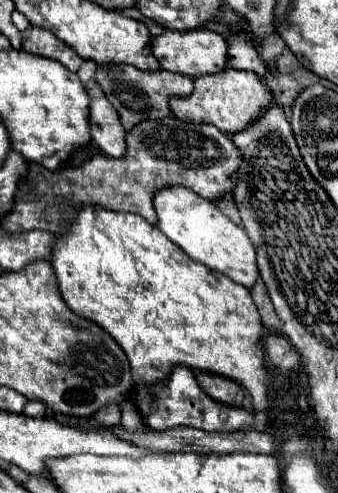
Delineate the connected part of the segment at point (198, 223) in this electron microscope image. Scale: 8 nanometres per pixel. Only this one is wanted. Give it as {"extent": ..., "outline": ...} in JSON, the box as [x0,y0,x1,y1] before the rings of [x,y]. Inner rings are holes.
{"extent":[154,188,260,288],"outline":[[[164,188],[156,192],[154,208],[158,214],[158,228],[192,260],[206,264],[208,268],[232,278],[234,282],[252,288],[260,278],[256,266],[256,248],[250,242],[244,228],[236,226],[228,216],[220,212],[214,202],[200,198],[188,188]]]}

